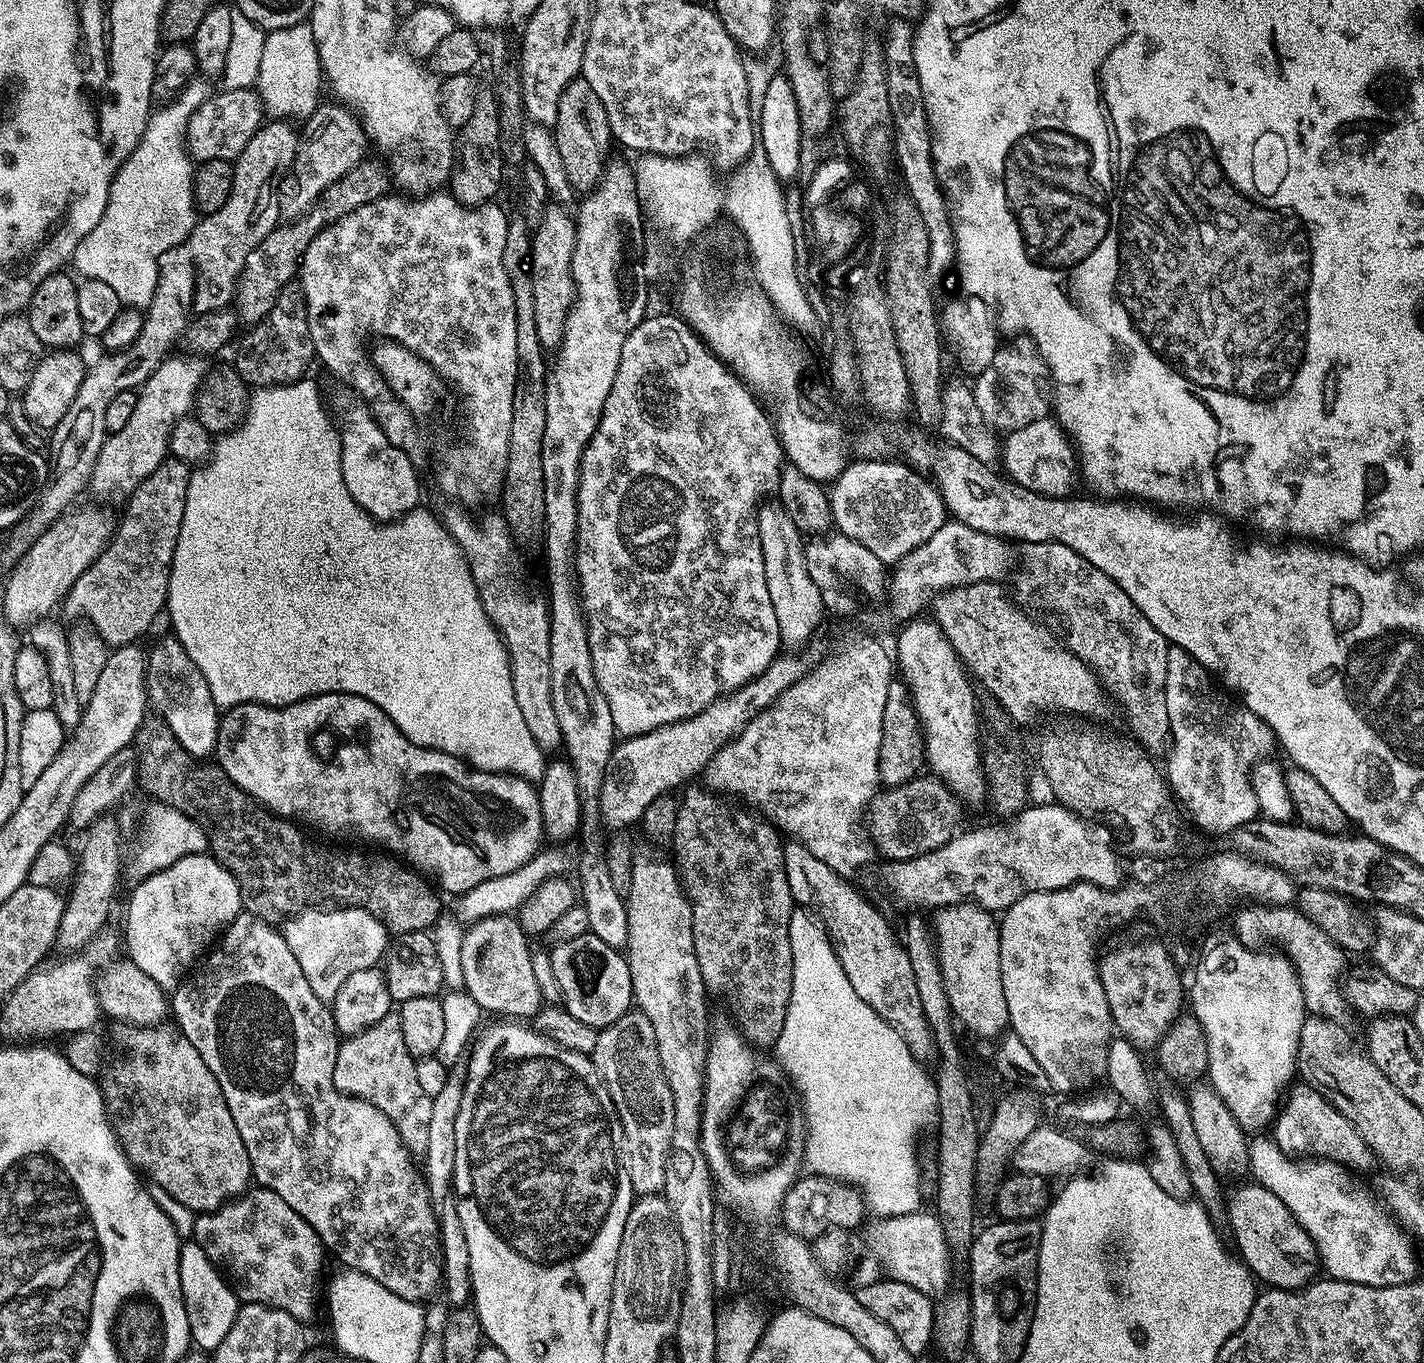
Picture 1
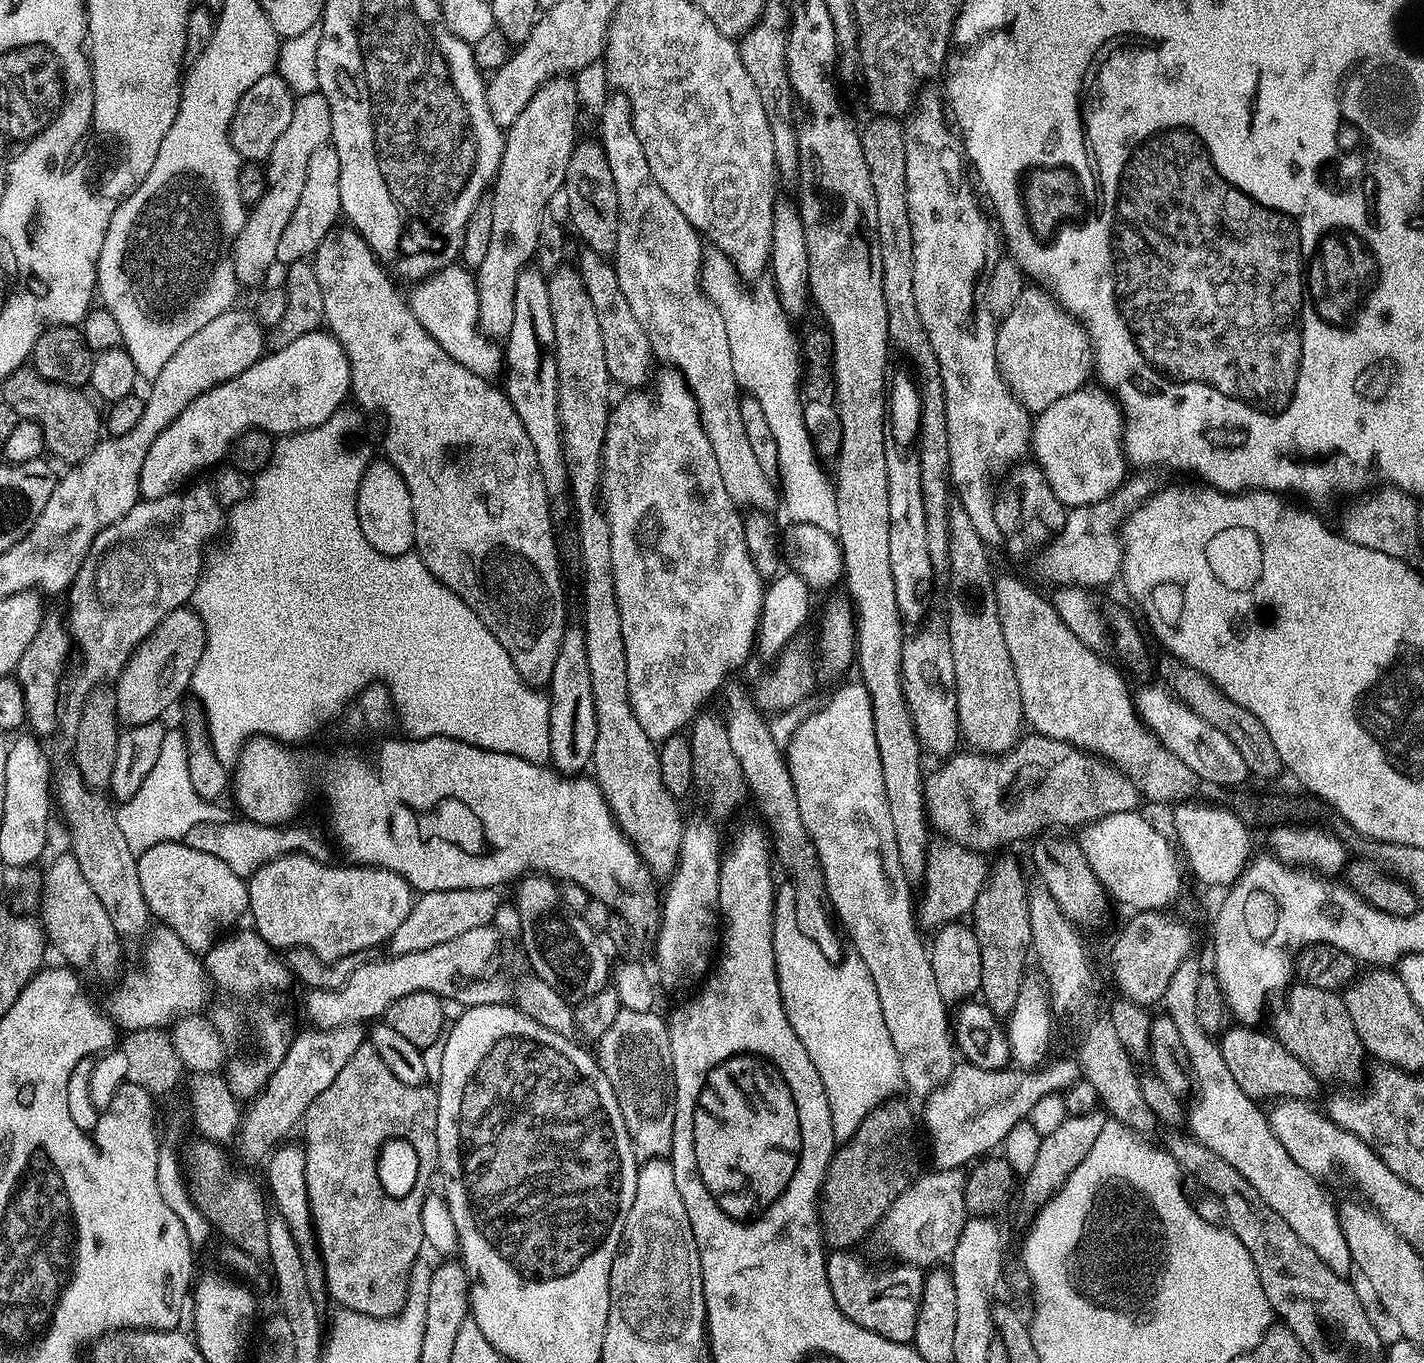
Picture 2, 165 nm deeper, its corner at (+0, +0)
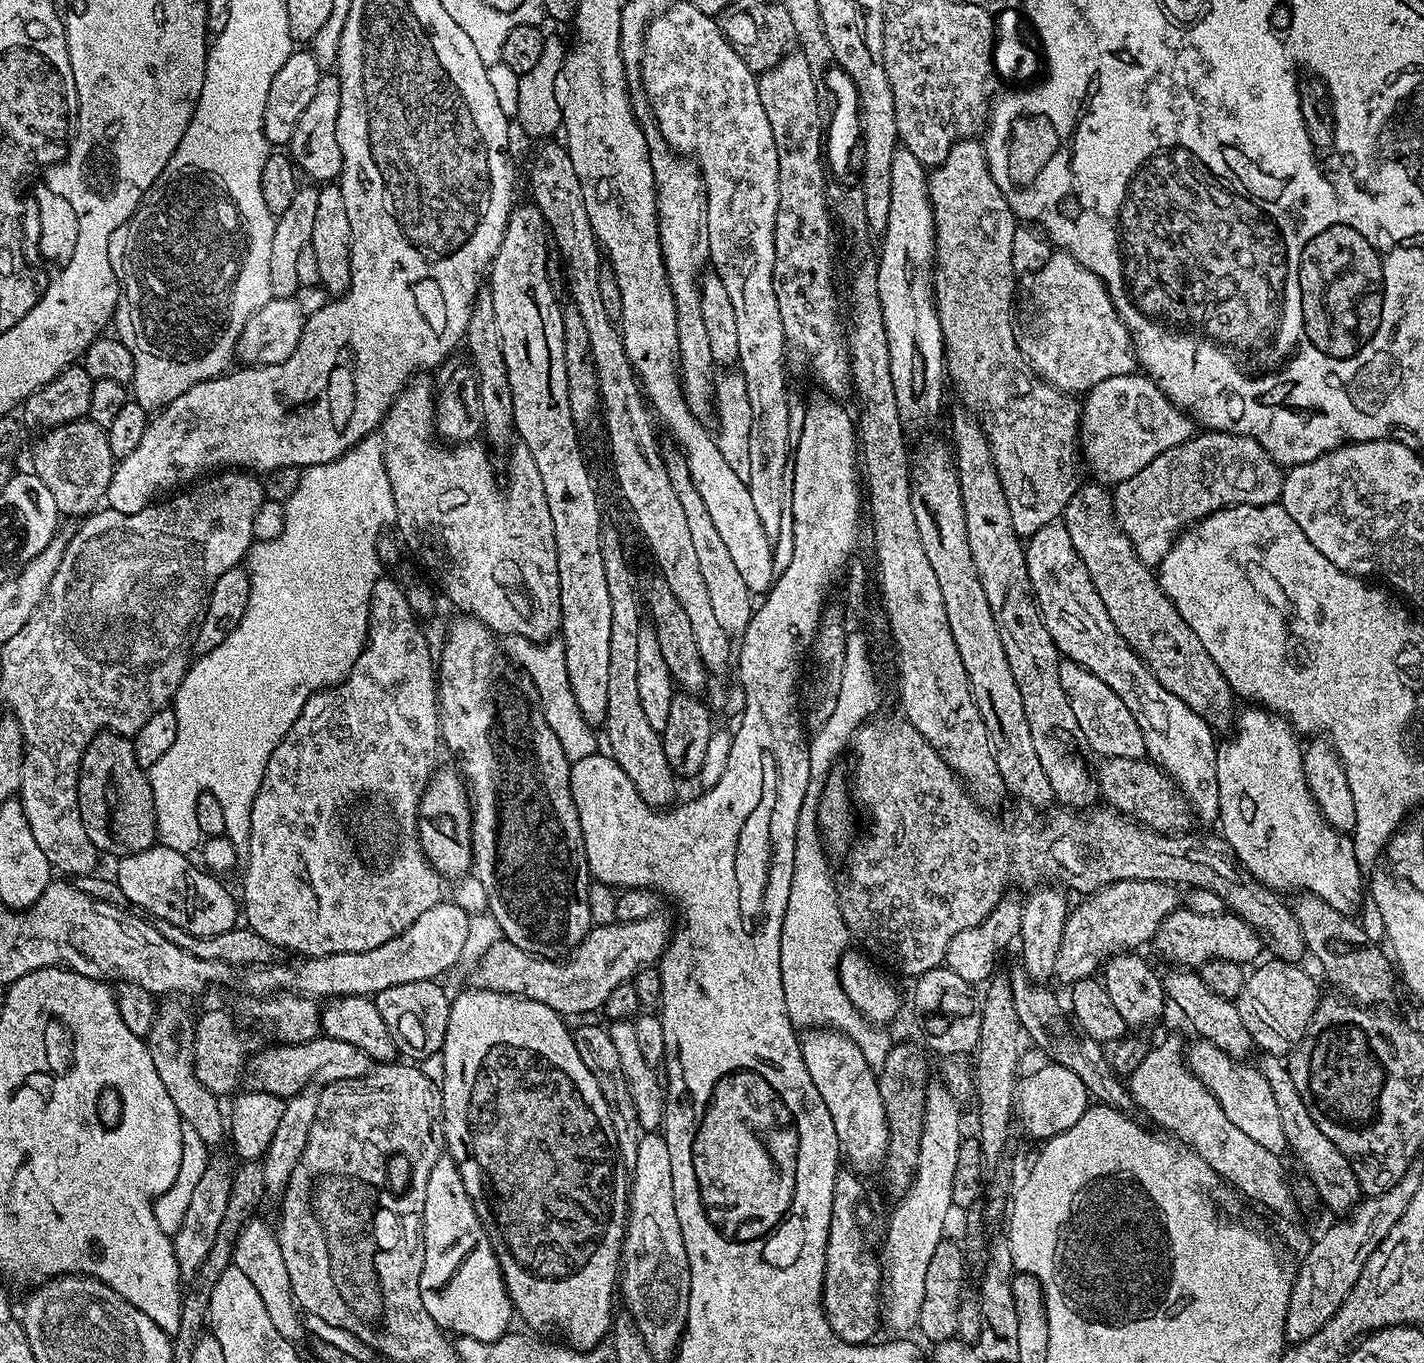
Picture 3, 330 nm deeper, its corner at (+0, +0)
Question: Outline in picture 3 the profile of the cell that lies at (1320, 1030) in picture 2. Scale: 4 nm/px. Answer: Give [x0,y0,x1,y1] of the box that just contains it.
[1234,958,1322,1057]

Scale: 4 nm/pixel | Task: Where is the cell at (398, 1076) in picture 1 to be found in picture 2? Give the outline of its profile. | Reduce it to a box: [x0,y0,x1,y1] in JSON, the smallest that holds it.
[302,1042,438,1319]

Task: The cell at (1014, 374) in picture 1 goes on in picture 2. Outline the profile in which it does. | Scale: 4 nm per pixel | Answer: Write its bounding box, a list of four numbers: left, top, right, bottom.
[996,286,1094,414]

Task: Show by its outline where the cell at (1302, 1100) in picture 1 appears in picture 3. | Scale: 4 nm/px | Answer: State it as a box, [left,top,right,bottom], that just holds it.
[1163,967,1254,1061]

